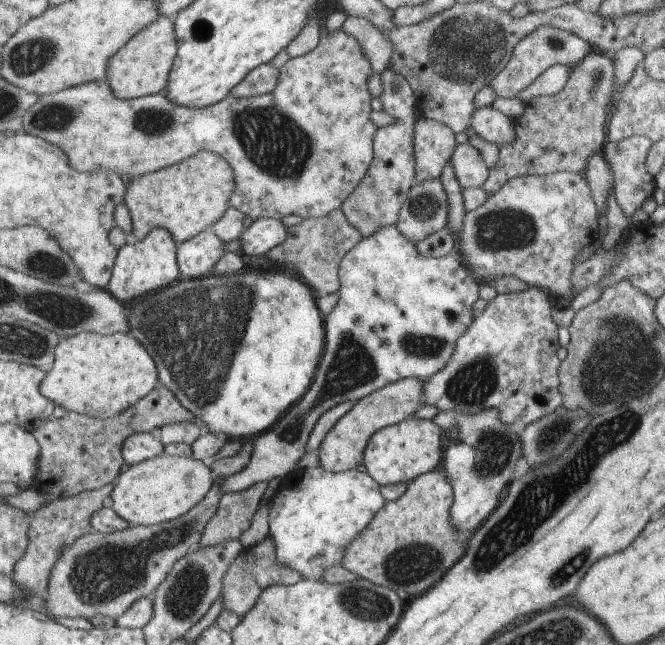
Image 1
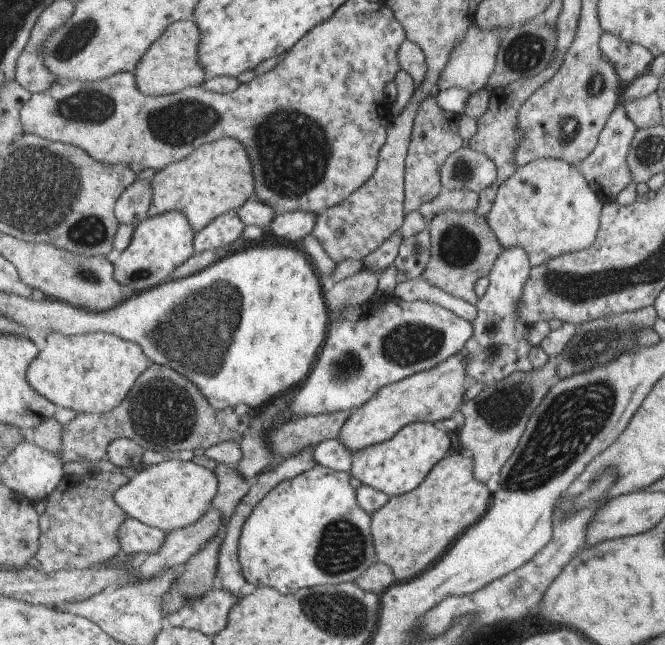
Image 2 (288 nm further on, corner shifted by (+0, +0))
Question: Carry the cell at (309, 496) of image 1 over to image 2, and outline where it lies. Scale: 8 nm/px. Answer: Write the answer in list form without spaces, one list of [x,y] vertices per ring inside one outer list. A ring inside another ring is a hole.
[[[325,466],[299,474],[293,480],[285,480],[263,502],[259,502],[243,528],[239,556],[245,578],[251,586],[277,588],[285,596],[297,594],[305,588],[347,584],[357,580],[367,568],[377,564],[379,552],[373,536],[373,514],[359,504],[359,490],[351,484],[353,472],[337,472]]]

